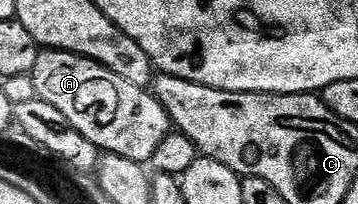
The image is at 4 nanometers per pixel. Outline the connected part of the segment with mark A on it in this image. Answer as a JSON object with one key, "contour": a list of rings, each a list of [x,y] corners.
{"contour":[[[45,49],[33,65],[30,81],[35,97],[59,109],[72,128],[92,140],[92,144],[102,148],[107,142],[115,154],[125,155],[143,146],[141,157],[153,159],[155,151],[171,133],[168,112],[154,99],[149,89],[116,76],[116,72],[93,62],[91,58],[83,58],[68,50]]]}

